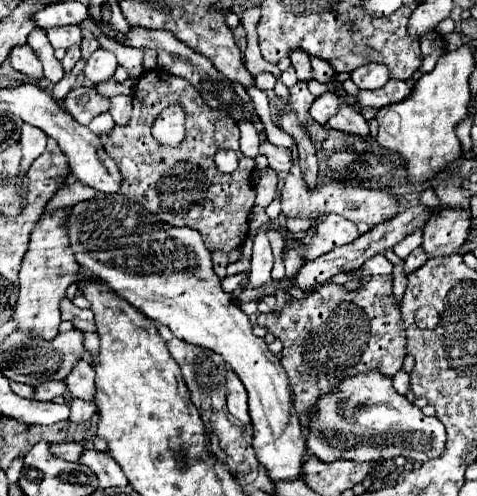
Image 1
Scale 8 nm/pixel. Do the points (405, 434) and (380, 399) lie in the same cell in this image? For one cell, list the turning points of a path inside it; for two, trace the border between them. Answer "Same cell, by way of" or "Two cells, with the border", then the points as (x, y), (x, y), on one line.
Same cell, by way of (402, 407)

